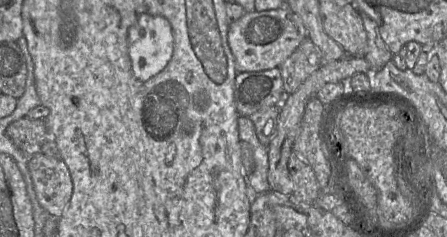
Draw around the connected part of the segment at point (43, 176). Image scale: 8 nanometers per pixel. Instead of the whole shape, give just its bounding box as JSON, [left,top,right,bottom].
[28,139,73,217]

